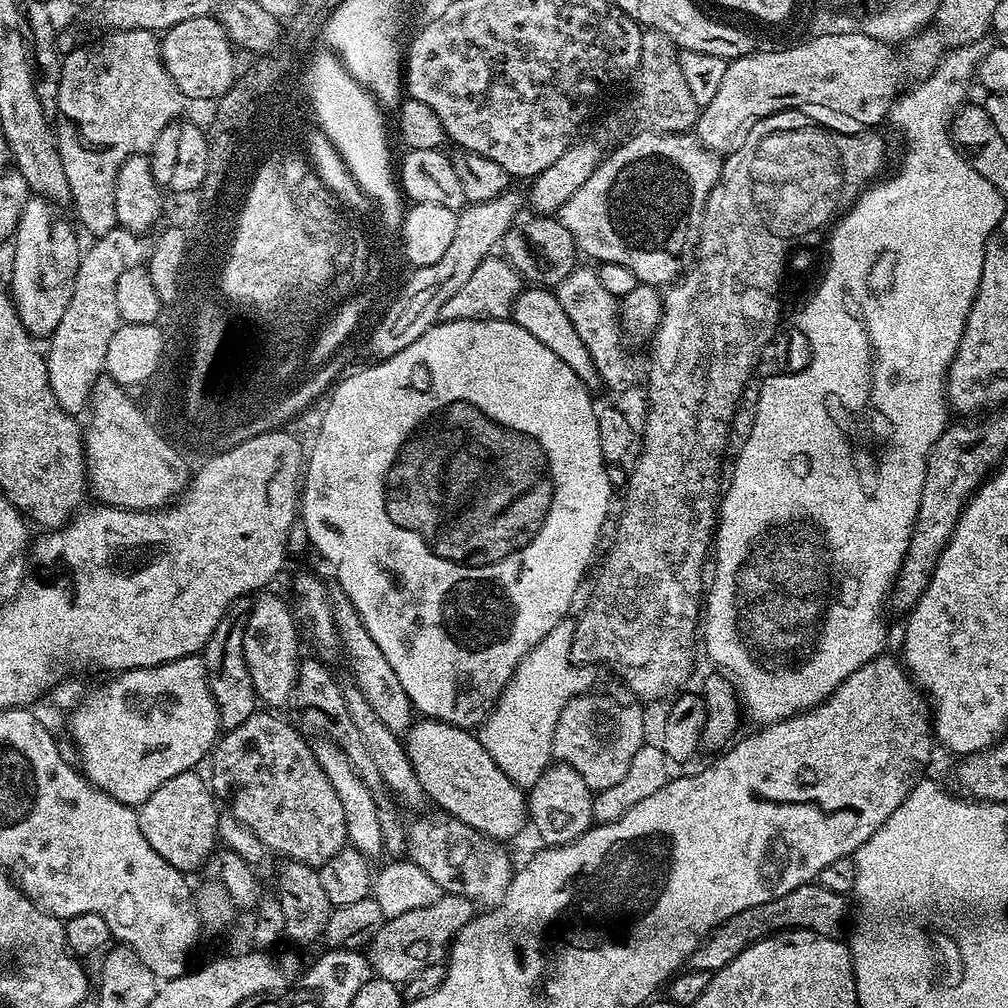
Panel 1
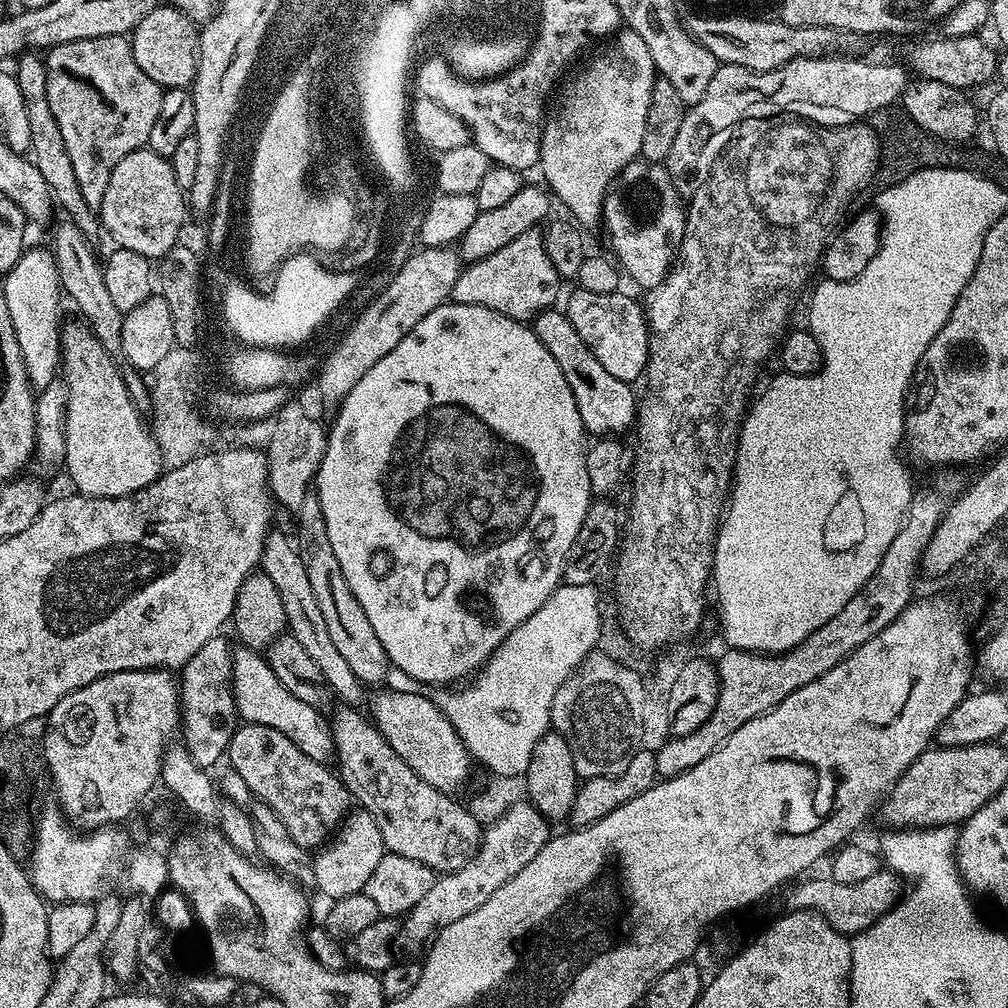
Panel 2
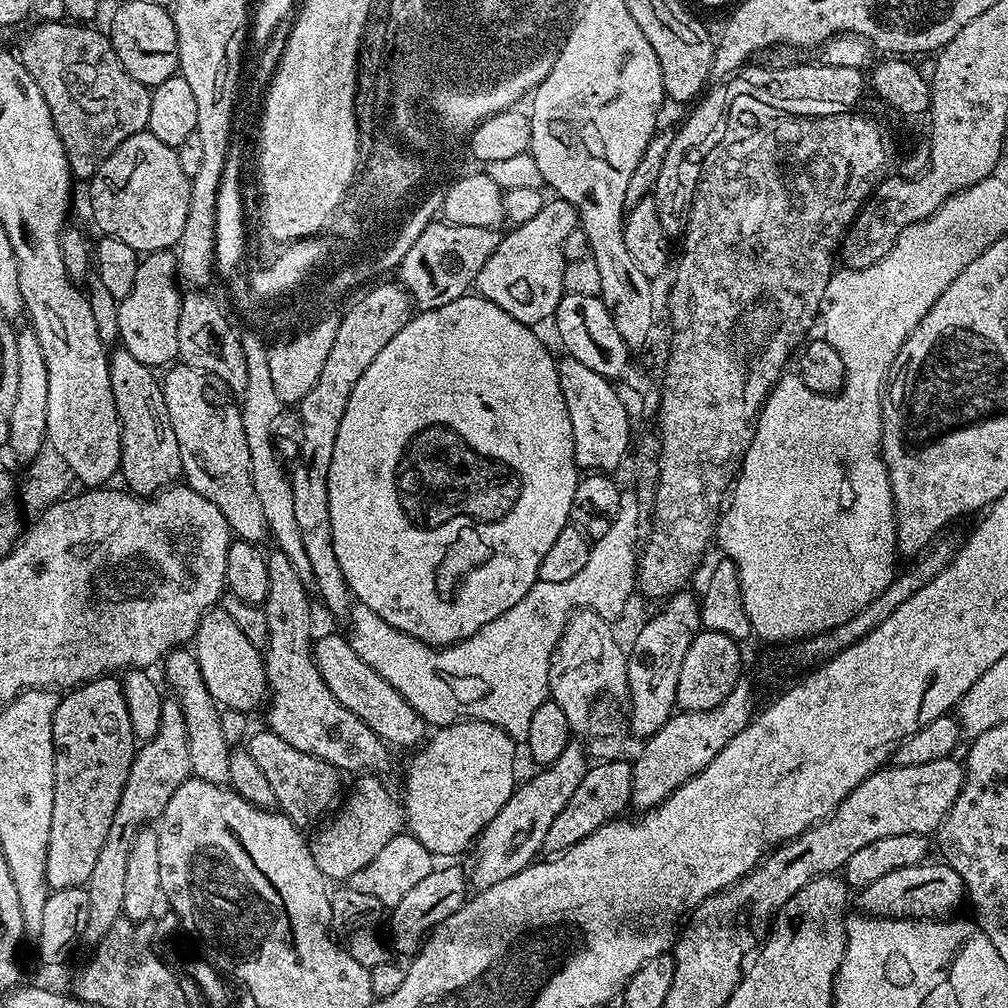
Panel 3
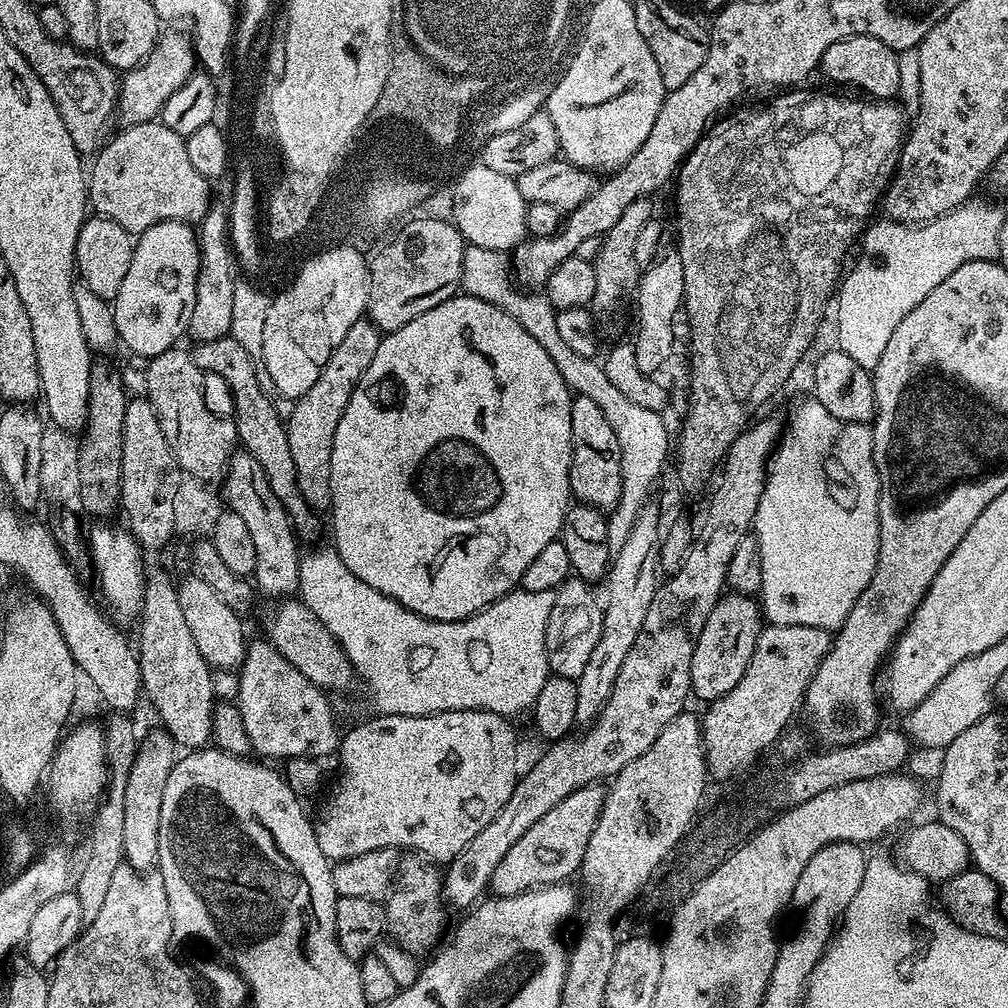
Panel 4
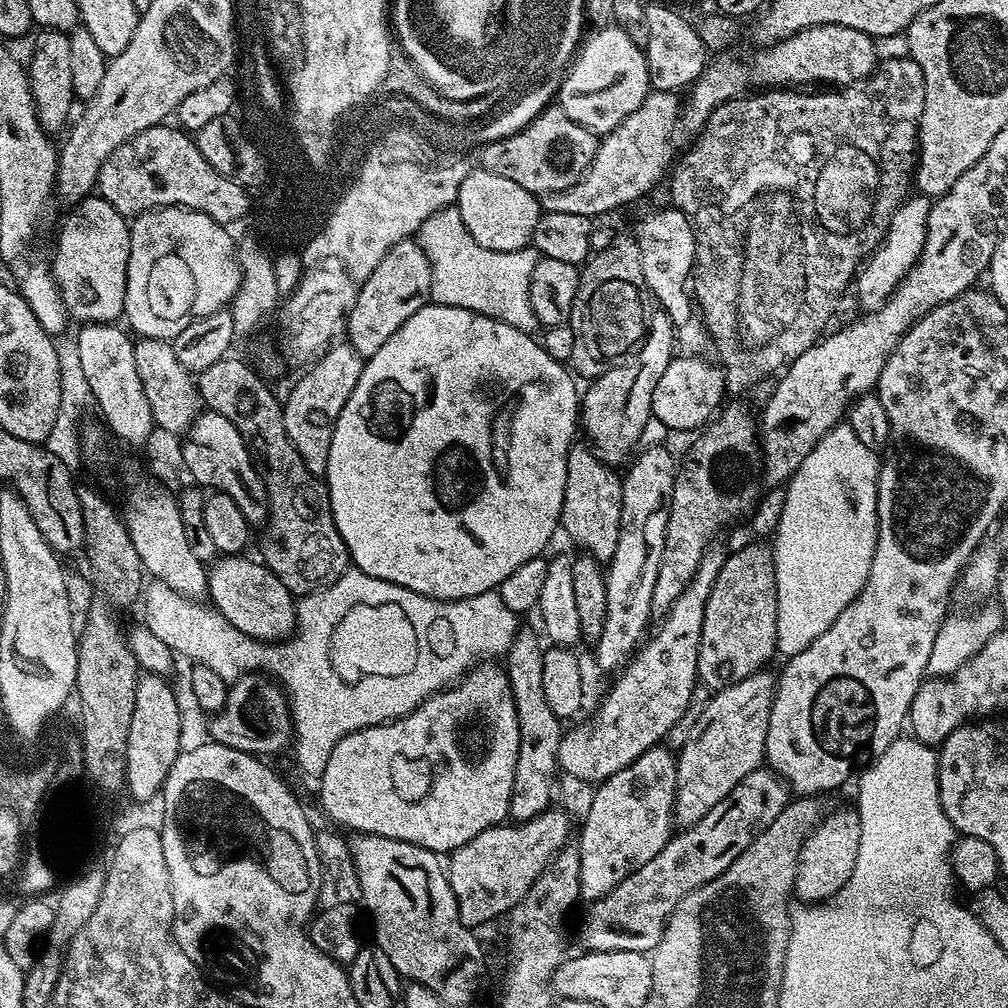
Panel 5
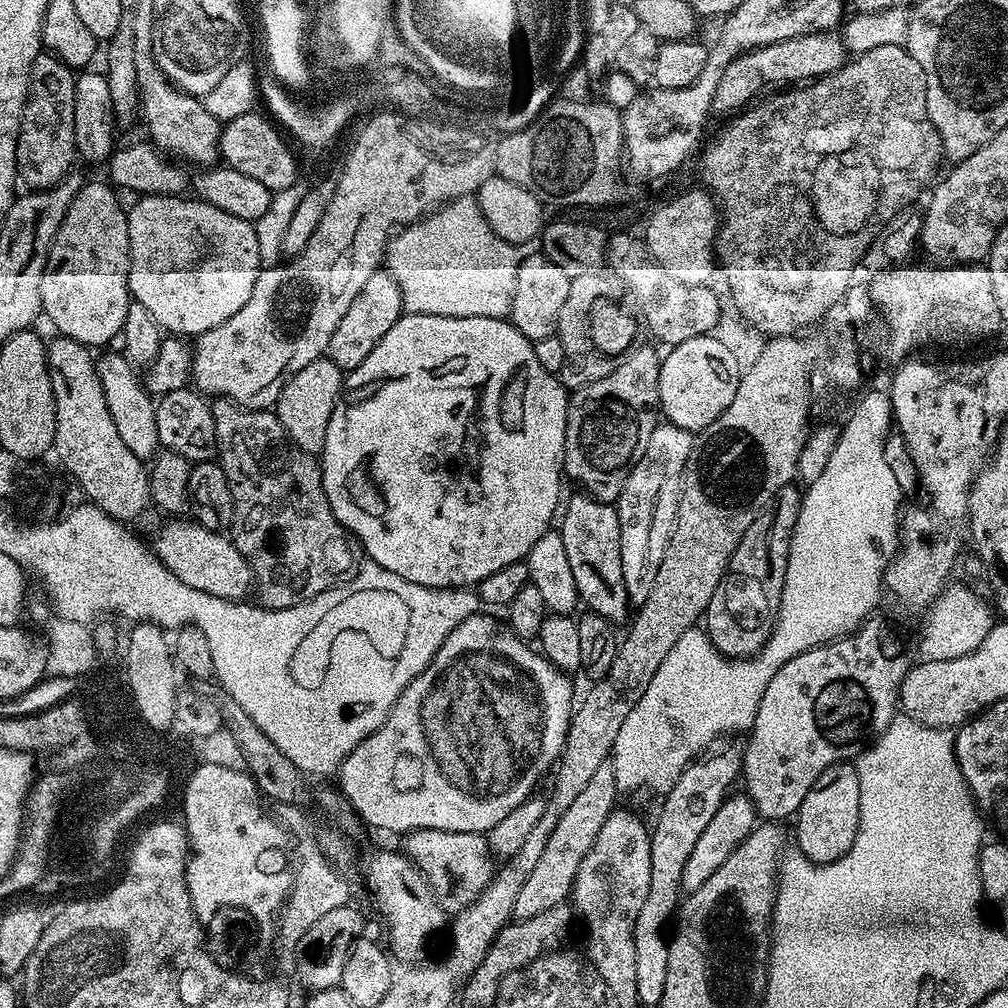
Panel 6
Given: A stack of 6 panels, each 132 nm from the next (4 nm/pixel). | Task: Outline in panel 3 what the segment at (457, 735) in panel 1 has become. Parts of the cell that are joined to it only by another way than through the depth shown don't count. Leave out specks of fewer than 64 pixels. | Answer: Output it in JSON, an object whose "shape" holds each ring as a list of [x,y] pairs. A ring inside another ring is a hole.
{"shape":[[[324,636],[321,640],[319,637],[314,644],[314,655],[322,674],[322,682],[330,686],[330,694],[334,694],[334,698],[338,698],[338,702],[346,706],[346,710],[358,714],[358,718],[362,718],[362,722],[366,722],[366,726],[370,726],[370,730],[374,730],[374,734],[378,734],[385,744],[397,744],[400,748],[412,750],[425,739],[426,725],[414,706],[410,706],[410,702],[406,702],[406,698],[402,698],[402,694],[398,694],[398,690],[394,690],[394,686],[390,686],[390,682],[386,682],[382,674],[378,674],[365,660],[358,658],[345,637],[344,640],[340,636]]]}

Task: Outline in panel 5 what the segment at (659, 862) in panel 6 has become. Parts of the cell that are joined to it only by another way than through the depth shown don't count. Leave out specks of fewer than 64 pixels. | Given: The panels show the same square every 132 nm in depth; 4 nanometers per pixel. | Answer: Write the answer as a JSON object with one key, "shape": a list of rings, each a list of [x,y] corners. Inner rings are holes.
{"shape":[[[768,670],[755,672],[740,683],[719,689],[698,716],[698,723],[691,730],[676,762],[676,811],[674,820],[681,829],[688,829],[703,817],[714,806],[726,798],[742,778],[761,767],[764,760],[766,733],[769,730],[770,710],[773,694],[776,692],[776,678]]]}

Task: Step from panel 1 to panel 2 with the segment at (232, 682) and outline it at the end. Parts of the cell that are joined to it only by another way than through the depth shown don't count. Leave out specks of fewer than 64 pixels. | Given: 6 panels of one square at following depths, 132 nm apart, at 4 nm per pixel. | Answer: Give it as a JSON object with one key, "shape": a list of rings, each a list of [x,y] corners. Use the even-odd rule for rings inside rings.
{"shape":[[[227,635],[210,638],[190,662],[179,669],[180,723],[184,744],[193,761],[201,766],[219,765],[225,759],[228,745],[238,727],[236,703],[232,693],[233,645],[228,645]]]}

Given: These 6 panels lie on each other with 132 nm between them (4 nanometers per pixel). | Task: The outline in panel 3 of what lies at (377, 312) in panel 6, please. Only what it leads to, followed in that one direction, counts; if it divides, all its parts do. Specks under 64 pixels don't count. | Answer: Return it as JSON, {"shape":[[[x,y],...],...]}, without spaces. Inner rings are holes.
{"shape":[[[430,223],[402,258],[398,267],[399,283],[412,297],[412,303],[417,309],[446,306],[446,302],[454,302],[460,296],[469,295],[478,270],[486,266],[486,258],[494,254],[500,245],[500,238],[501,233],[496,228]]]}

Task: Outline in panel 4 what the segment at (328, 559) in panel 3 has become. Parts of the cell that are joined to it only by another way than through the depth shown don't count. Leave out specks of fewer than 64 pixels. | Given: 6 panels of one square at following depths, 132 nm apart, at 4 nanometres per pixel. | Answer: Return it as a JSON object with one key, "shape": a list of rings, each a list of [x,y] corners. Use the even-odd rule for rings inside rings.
{"shape":[[[363,318],[354,322],[322,366],[317,382],[294,400],[292,412],[286,418],[290,458],[294,458],[298,490],[317,514],[327,513],[332,507],[330,450],[334,450],[334,430],[338,430],[342,410],[346,410],[346,402],[350,402],[350,394],[354,394],[362,374],[366,374],[366,366],[374,362],[381,339],[380,329],[371,320]]]}

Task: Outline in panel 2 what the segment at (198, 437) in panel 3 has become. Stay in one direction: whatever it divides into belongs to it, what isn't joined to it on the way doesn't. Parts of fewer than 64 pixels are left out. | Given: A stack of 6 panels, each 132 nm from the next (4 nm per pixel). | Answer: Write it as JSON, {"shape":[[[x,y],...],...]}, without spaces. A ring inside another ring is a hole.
{"shape":[[[269,531],[260,568],[274,582],[278,595],[282,597],[282,610],[286,610],[286,628],[291,636],[298,638],[302,650],[310,662],[315,662],[318,670],[322,670],[322,678],[331,689],[331,694],[341,705],[359,709],[360,703],[366,700],[366,685],[350,670],[349,664],[342,659],[342,654],[330,639],[330,630],[326,630],[326,618],[322,618],[322,609],[318,606],[318,598],[314,598],[314,590],[310,587],[310,578],[306,575],[306,565],[302,563],[302,554],[294,543],[293,537],[284,532]]]}

